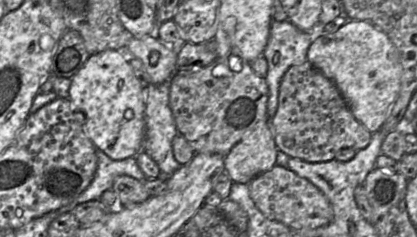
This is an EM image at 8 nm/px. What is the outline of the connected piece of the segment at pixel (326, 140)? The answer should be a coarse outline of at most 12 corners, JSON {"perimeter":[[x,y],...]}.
{"perimeter":[[307,61],[284,74],[279,151],[312,163],[372,133]]}

